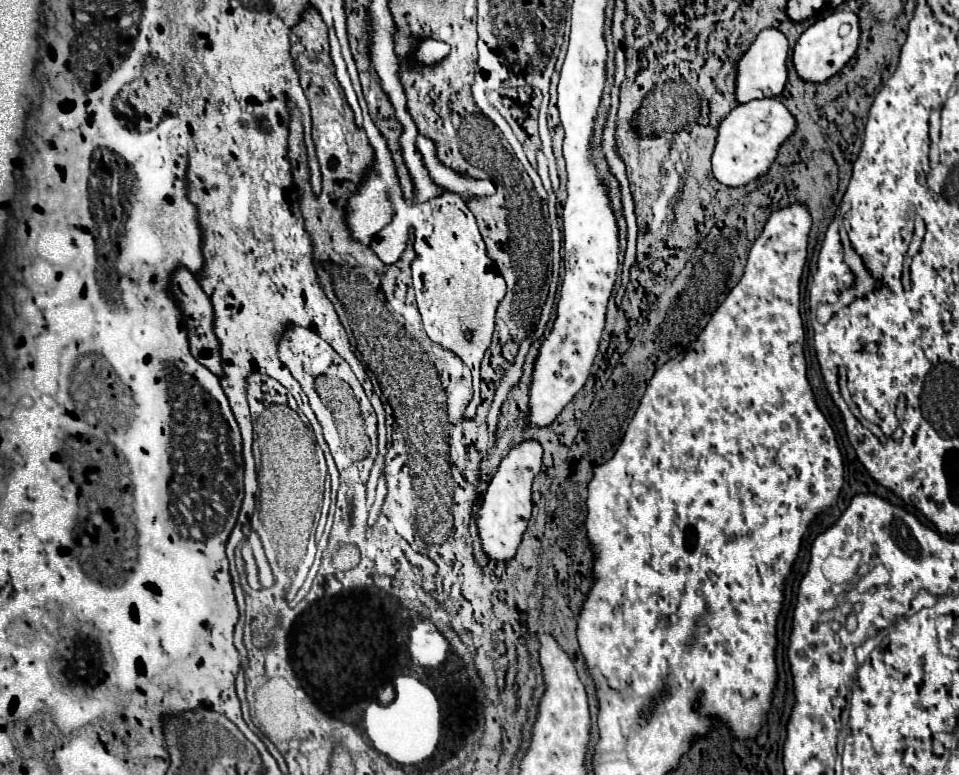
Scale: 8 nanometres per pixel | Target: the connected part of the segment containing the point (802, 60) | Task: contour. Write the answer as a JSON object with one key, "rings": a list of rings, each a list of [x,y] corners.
{"rings":[[[837,11],[819,19],[797,39],[797,45],[793,49],[793,65],[799,79],[805,83],[825,83],[853,57],[857,43],[859,43],[859,19],[855,13]]]}

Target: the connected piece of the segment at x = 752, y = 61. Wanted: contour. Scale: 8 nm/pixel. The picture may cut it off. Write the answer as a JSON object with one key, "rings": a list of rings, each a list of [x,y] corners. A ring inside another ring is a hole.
{"rings":[[[763,29],[757,39],[751,43],[751,47],[741,55],[737,61],[735,71],[735,99],[737,103],[749,103],[753,99],[763,97],[777,97],[781,95],[785,83],[787,83],[787,37],[777,29]]]}

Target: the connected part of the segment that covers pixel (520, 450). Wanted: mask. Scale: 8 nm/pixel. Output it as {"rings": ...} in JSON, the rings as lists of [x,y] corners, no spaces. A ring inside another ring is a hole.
{"rings":[[[523,441],[517,447],[513,447],[509,455],[501,461],[495,477],[487,487],[487,493],[483,495],[483,505],[475,521],[481,539],[481,549],[491,561],[507,563],[517,555],[517,547],[531,517],[531,483],[533,477],[539,473],[541,455],[543,449],[535,441]]]}

